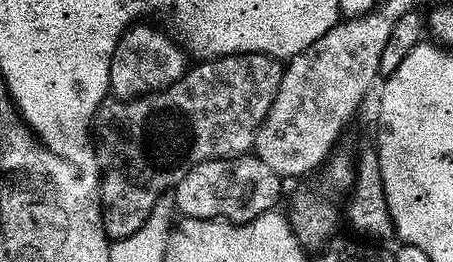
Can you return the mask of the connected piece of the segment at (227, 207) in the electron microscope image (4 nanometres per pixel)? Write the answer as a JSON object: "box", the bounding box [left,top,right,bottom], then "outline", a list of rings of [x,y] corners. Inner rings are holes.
{"box":[174,156,285,224],"outline":[[[245,156],[243,158],[233,158],[222,162],[203,162],[186,180],[182,180],[174,191],[177,211],[185,219],[197,218],[203,222],[235,222],[243,224],[253,222],[261,218],[263,214],[273,213],[280,202],[280,193],[284,190],[285,183],[274,172],[274,168],[269,168],[261,158],[255,156]]]}

